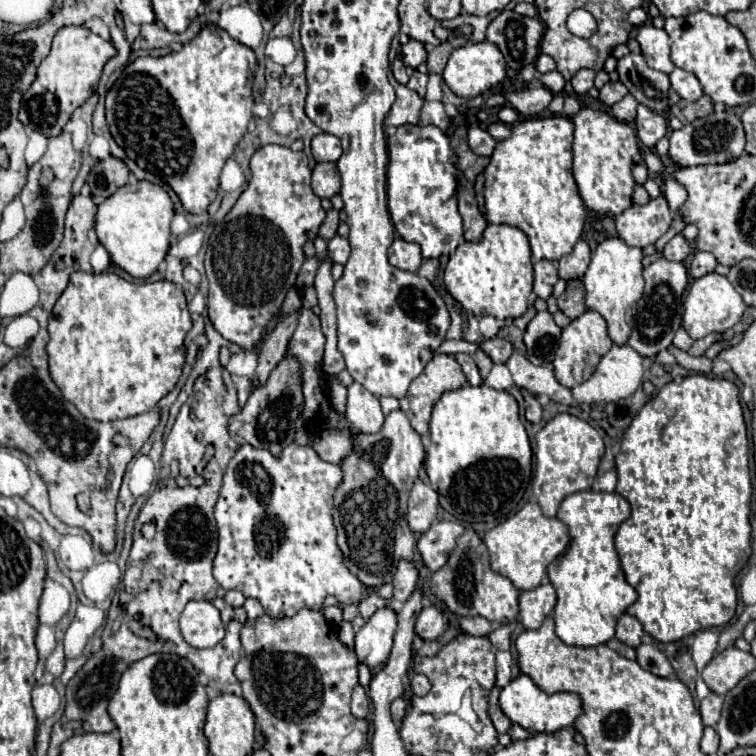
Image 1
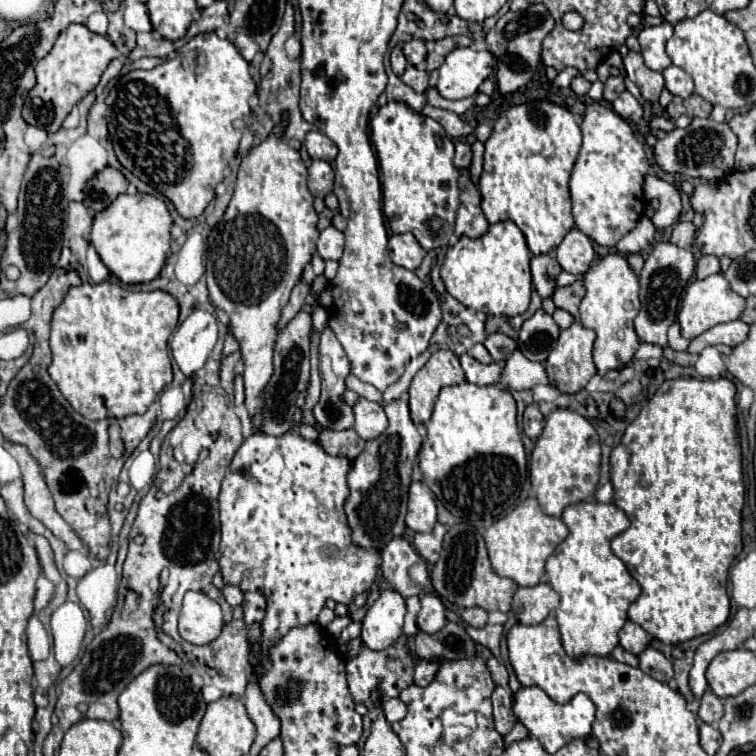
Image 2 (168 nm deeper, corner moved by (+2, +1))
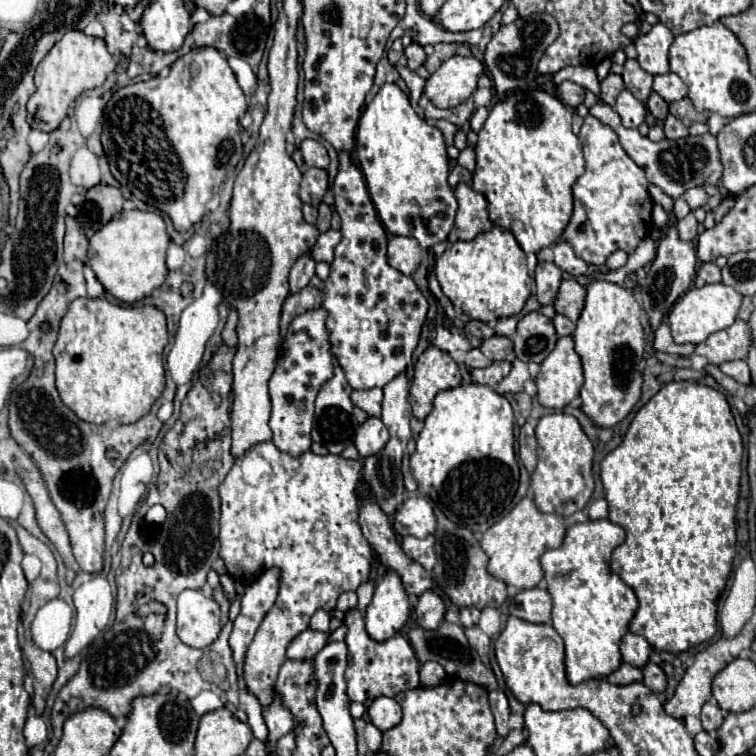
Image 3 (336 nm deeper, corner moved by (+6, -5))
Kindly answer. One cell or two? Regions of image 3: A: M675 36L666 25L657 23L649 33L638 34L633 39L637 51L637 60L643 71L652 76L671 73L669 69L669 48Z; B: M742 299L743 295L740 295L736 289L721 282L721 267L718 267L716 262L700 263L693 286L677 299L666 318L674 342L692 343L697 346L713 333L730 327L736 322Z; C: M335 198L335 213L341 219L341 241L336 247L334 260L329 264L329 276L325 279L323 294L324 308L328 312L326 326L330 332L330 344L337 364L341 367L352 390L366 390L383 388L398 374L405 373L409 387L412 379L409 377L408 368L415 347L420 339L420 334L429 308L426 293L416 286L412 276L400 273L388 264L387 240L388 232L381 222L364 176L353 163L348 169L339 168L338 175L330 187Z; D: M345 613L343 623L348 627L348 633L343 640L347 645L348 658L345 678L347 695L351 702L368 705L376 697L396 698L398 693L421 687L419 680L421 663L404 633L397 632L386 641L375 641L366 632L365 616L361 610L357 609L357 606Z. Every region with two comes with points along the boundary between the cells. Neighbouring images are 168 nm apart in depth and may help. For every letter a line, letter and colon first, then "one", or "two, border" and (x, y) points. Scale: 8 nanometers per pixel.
A: one
B: two, border (720, 282), (706, 284), (693, 286)
C: one
D: one

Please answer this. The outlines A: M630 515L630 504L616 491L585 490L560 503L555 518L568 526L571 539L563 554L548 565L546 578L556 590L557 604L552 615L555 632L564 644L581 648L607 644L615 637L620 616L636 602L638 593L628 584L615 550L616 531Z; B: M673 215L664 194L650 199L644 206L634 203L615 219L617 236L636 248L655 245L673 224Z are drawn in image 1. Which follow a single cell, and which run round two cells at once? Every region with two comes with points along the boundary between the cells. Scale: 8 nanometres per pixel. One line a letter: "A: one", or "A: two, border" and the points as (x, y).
A: one
B: one

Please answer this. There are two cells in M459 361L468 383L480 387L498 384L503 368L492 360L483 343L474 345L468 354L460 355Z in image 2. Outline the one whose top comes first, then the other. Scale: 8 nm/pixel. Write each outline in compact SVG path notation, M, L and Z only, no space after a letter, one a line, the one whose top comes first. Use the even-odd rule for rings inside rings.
M478 343L477 345L474 345L470 351L468 351L467 355L471 355L476 359L476 361L479 361L480 363L483 363L485 365L495 363L492 360L492 356L490 356L490 353L488 353L486 347L484 347L483 343Z
M466 353L459 356L459 361L468 383L480 387L498 384L503 368L498 366L497 362L485 365Z

